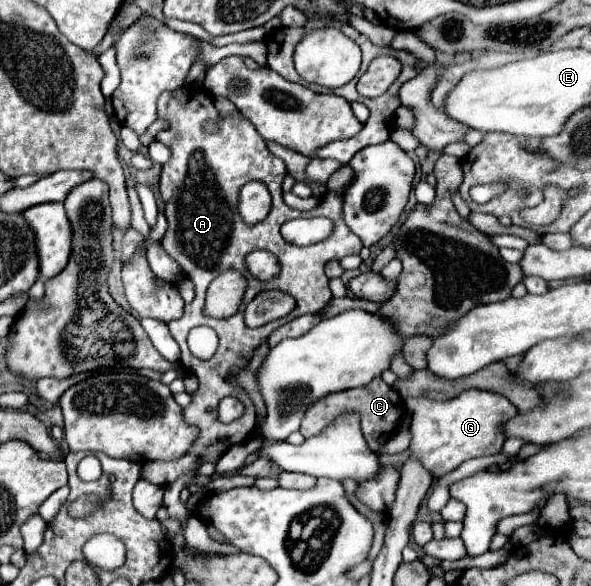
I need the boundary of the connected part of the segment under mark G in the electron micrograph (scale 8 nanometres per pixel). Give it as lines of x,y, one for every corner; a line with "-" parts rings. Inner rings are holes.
475,388
461,392
449,402
429,402
427,398
409,398
407,410
411,410
413,414
411,456
419,458
423,466
431,470
433,476
437,478
455,470
469,458
491,456
501,452
503,442
507,438
501,432
501,426
519,414
517,408
503,394

